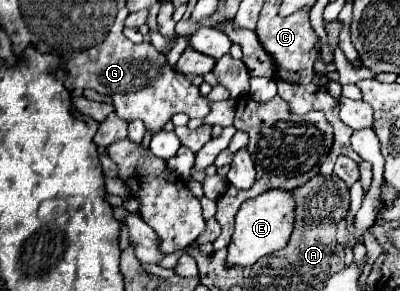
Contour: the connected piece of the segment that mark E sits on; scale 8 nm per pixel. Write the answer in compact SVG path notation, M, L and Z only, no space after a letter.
M276 188L252 200L246 200L236 214L236 228L228 244L226 262L236 266L252 266L258 258L284 248L288 244L290 234L294 232L294 214L296 214L296 200L290 190Z

